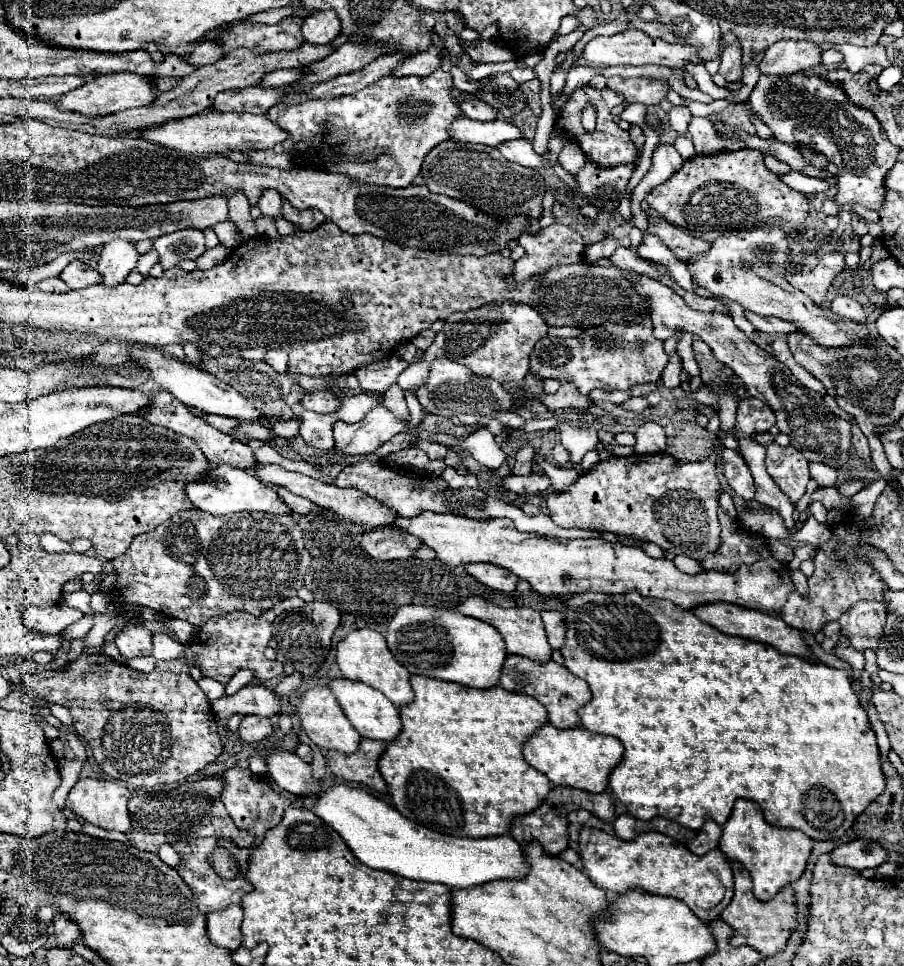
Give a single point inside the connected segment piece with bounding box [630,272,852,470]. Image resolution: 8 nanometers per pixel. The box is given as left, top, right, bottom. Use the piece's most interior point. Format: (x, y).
(802, 415)

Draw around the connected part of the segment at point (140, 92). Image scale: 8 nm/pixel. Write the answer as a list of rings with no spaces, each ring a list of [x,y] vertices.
[[[120,72],[120,74],[106,74],[106,76],[98,76],[92,82],[86,82],[84,86],[64,94],[56,106],[58,110],[70,110],[70,112],[78,112],[84,116],[106,116],[106,114],[114,114],[120,110],[128,110],[128,108],[136,108],[136,106],[148,106],[148,102],[154,100],[154,90],[152,90],[152,80],[144,78],[140,74],[132,74],[132,72]]]

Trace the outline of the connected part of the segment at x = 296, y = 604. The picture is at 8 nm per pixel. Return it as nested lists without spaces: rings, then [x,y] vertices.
[[[292,597],[278,602],[272,610],[268,610],[268,614],[262,614],[260,618],[252,618],[252,614],[248,616],[244,612],[236,612],[236,614],[226,614],[226,616],[208,620],[204,626],[198,628],[198,632],[190,640],[190,650],[194,652],[192,658],[200,668],[202,676],[214,678],[218,682],[228,682],[242,668],[252,670],[254,678],[262,678],[262,680],[282,676],[282,664],[278,660],[268,660],[264,656],[264,648],[272,638],[274,618],[285,611],[302,608],[304,604],[305,602],[299,597]]]

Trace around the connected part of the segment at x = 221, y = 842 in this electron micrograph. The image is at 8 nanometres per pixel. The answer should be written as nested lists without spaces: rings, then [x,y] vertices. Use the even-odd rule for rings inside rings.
[[[198,838],[198,840],[186,840],[186,842],[188,842],[188,844],[184,844],[184,842],[176,842],[176,844],[174,844],[174,850],[182,856],[182,862],[180,862],[180,866],[178,866],[178,874],[180,874],[182,880],[190,886],[190,890],[192,890],[192,894],[194,894],[194,900],[196,900],[200,912],[208,914],[208,912],[222,910],[222,908],[226,908],[226,906],[230,906],[230,904],[240,904],[242,896],[254,890],[254,886],[244,878],[244,874],[236,876],[234,880],[224,880],[224,878],[220,878],[220,876],[212,870],[210,862],[208,862],[212,850],[218,848],[218,846],[224,846],[224,848],[228,848],[228,850],[232,852],[232,856],[240,862],[240,868],[246,870],[246,868],[248,868],[250,850],[240,850],[232,840],[224,840],[224,838]]]

